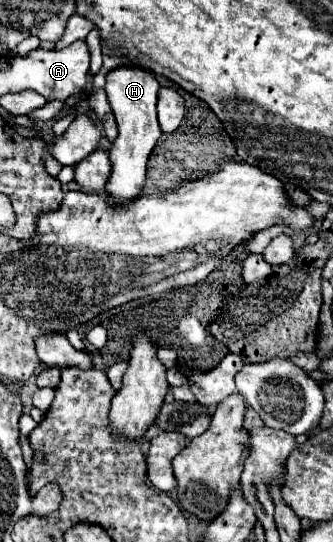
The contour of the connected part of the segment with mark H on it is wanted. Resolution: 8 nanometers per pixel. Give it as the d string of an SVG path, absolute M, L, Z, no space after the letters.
M137 65L115 67L111 69L111 73L107 73L105 91L119 125L119 137L111 145L113 169L105 191L111 195L115 203L127 203L129 199L135 199L141 193L141 187L145 183L147 157L153 151L157 139L161 137L161 127L157 123L157 111L155 111L159 89L161 85L155 79L155 75Z

